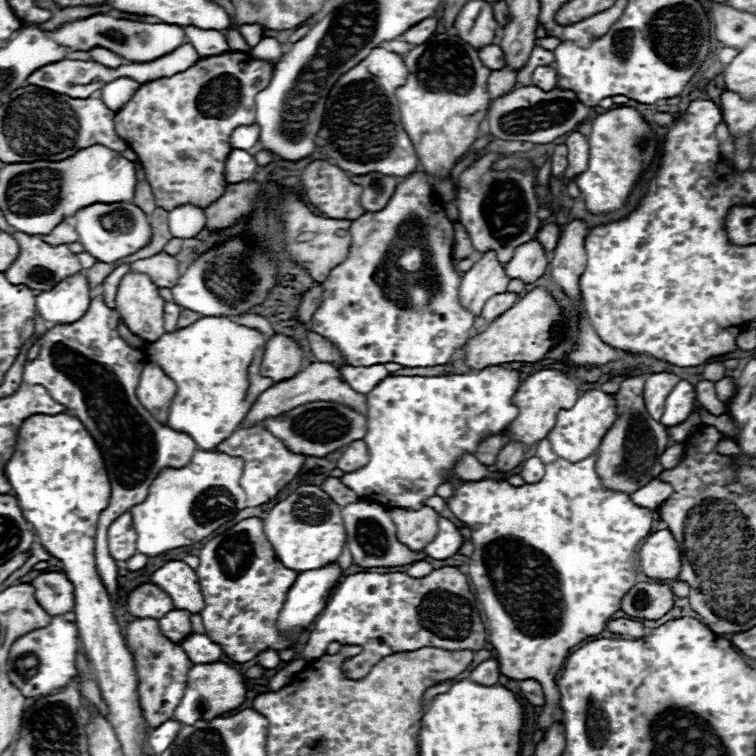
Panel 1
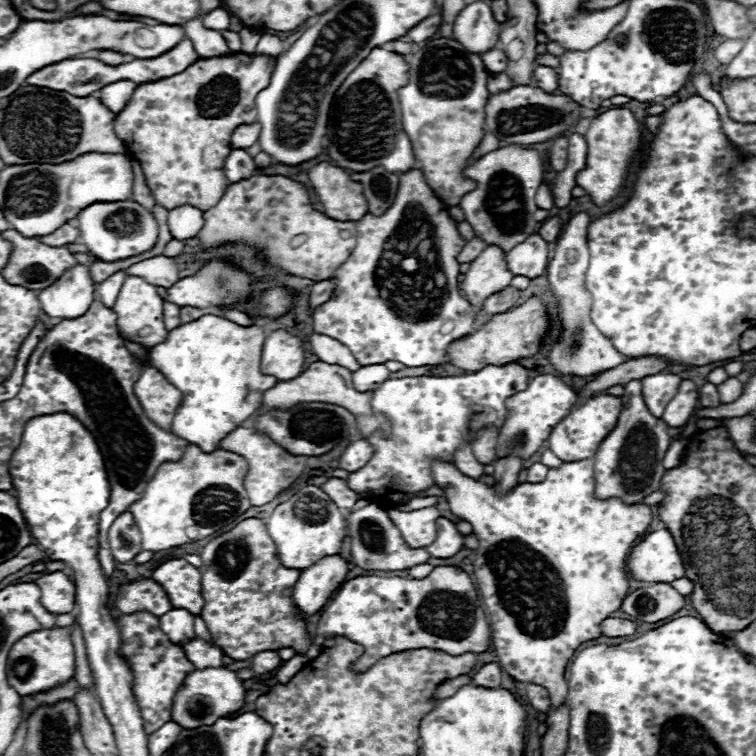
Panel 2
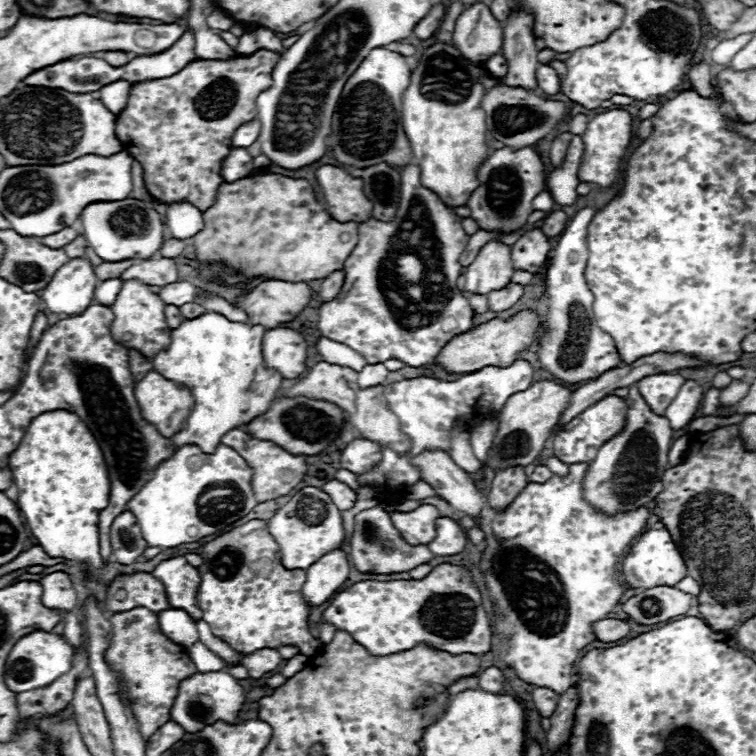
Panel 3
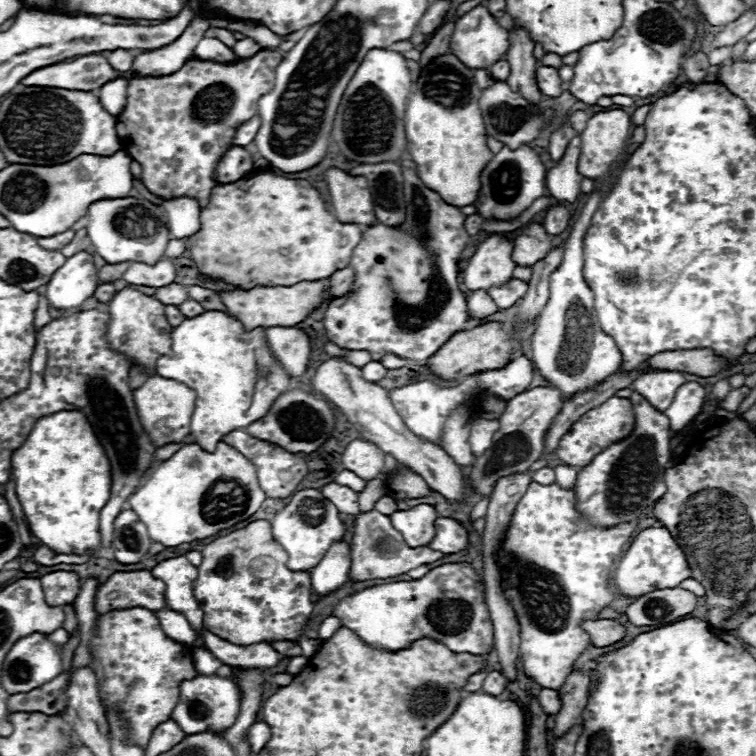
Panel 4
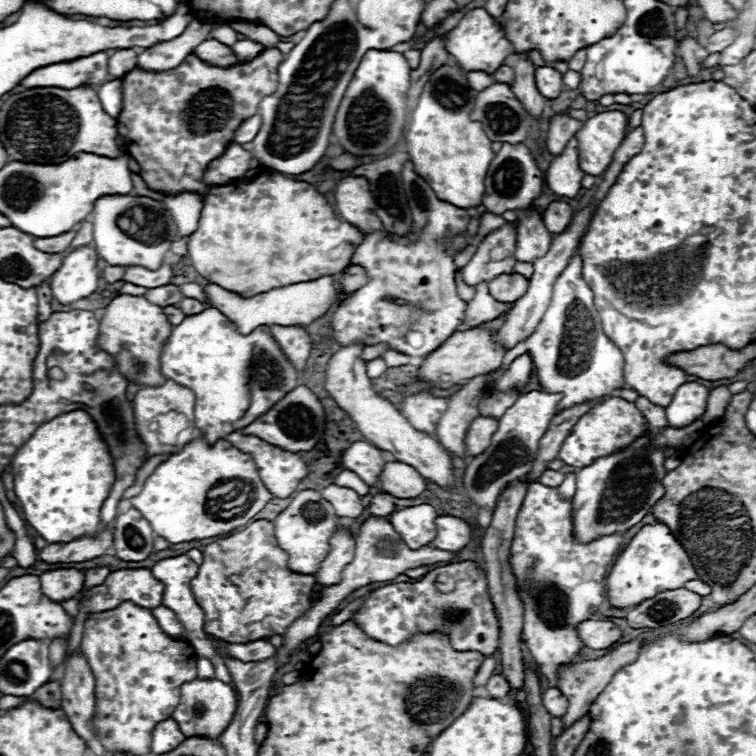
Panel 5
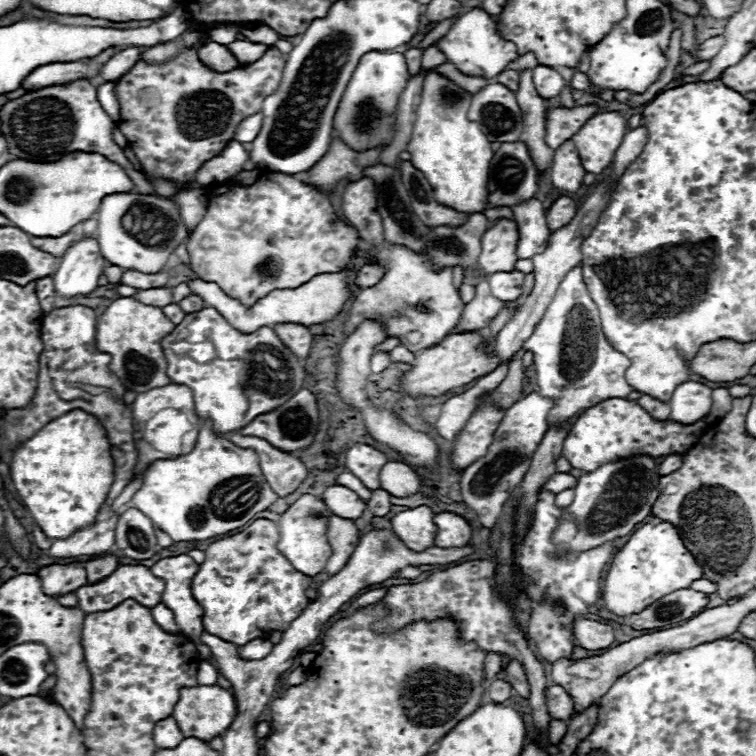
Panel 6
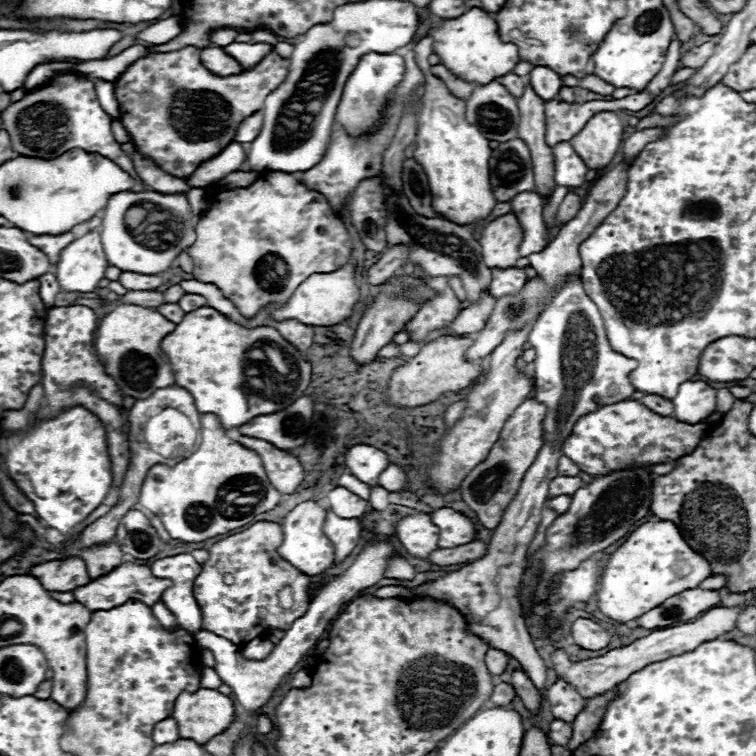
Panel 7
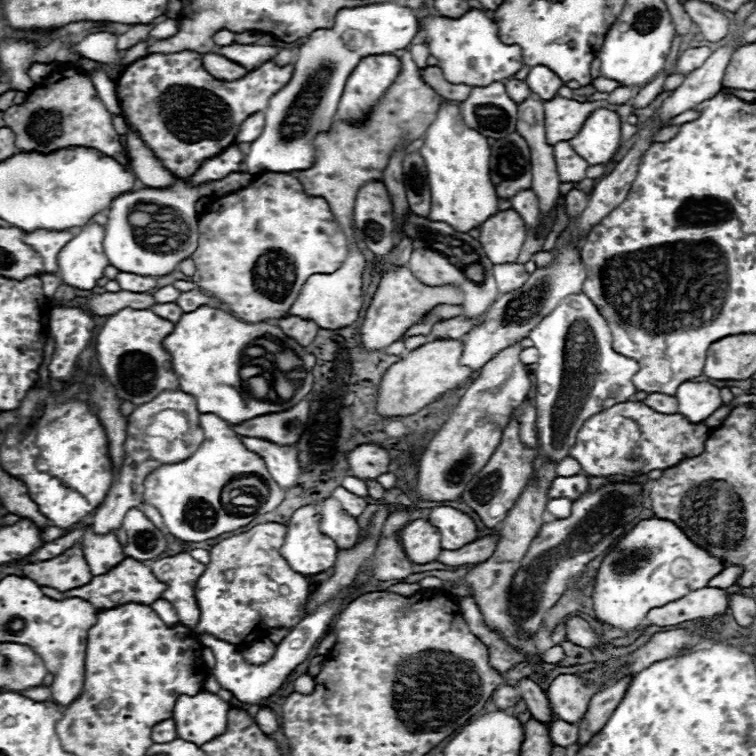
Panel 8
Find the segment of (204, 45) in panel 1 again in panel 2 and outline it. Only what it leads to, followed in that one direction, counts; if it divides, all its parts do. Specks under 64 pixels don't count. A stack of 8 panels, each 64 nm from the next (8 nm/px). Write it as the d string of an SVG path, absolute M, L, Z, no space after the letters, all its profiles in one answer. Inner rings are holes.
M194 18L192 22L184 24L186 38L192 40L194 50L200 58L214 58L214 56L226 56L230 54L230 48L226 46L224 36L218 30L208 30L202 26L200 18Z

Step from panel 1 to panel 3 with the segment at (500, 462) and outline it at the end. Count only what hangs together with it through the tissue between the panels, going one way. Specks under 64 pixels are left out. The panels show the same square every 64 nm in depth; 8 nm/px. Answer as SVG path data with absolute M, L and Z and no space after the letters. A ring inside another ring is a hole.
M510 466L510 468L496 472L490 492L488 492L492 508L496 508L496 510L506 508L526 484L528 484L528 478L526 478L522 466Z

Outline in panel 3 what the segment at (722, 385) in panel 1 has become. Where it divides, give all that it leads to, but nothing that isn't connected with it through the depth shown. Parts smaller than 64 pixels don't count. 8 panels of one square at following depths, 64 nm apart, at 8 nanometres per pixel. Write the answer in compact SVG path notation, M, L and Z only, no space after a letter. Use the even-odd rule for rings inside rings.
M732 380L730 386L720 390L720 402L722 406L730 406L742 400L746 394L748 394L748 384L744 380Z

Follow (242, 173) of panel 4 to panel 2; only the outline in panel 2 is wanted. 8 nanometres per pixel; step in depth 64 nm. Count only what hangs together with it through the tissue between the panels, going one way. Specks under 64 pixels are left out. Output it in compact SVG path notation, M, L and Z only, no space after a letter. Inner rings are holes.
M232 150L224 162L224 174L230 182L240 182L248 180L250 176L256 174L256 164L254 158L246 150Z

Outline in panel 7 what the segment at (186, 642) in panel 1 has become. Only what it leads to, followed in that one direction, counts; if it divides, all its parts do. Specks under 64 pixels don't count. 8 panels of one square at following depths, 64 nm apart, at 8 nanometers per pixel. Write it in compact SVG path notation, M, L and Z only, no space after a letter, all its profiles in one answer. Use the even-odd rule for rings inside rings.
M204 666L202 672L200 672L200 686L202 686L202 688L218 688L220 684L222 684L222 682L220 682L216 670Z

